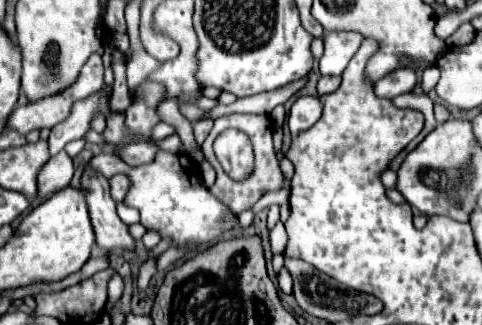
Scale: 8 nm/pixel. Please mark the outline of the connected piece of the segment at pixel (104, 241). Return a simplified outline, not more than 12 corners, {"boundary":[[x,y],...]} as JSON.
{"boundary":[[84,168],[96,244],[106,252],[132,252],[136,240],[116,214],[110,184]]}

